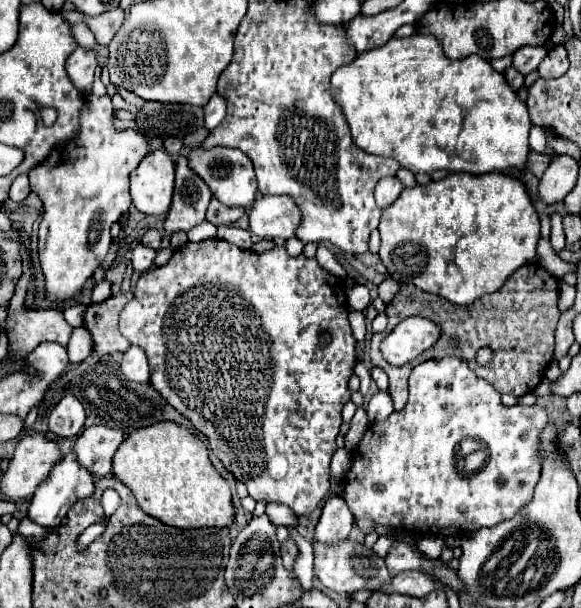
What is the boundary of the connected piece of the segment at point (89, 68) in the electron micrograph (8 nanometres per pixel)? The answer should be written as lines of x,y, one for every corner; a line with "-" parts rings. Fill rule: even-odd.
77,46
75,52
67,60
67,74
69,74
71,82
75,82
75,86
79,88
81,94
89,94
91,92
95,70
97,70
95,52
89,50
89,48

